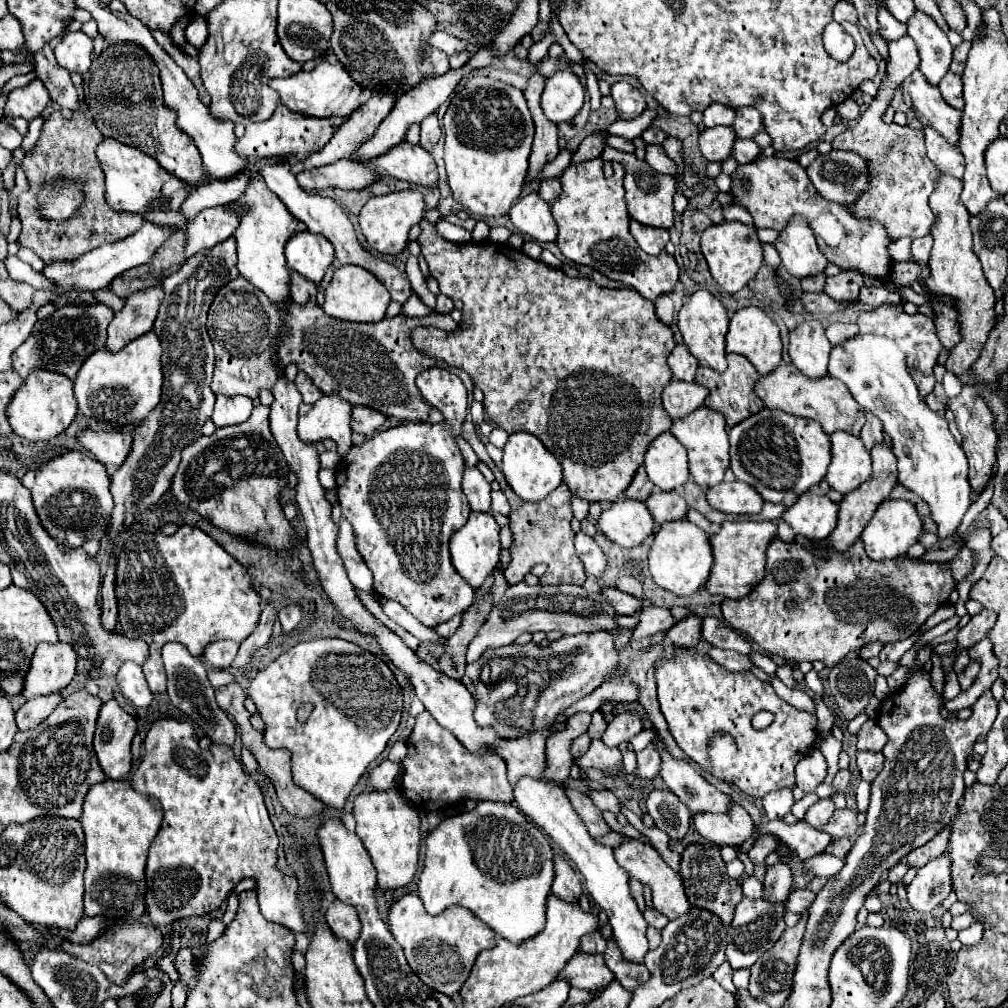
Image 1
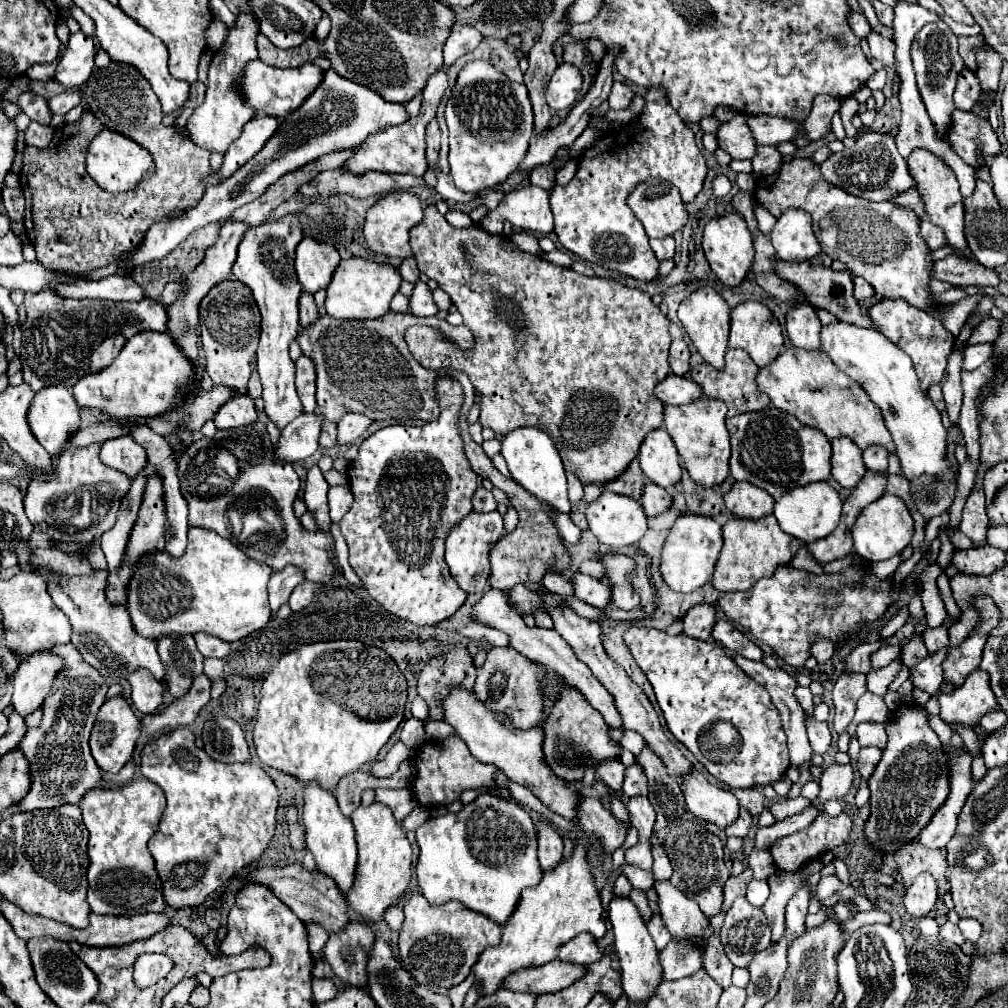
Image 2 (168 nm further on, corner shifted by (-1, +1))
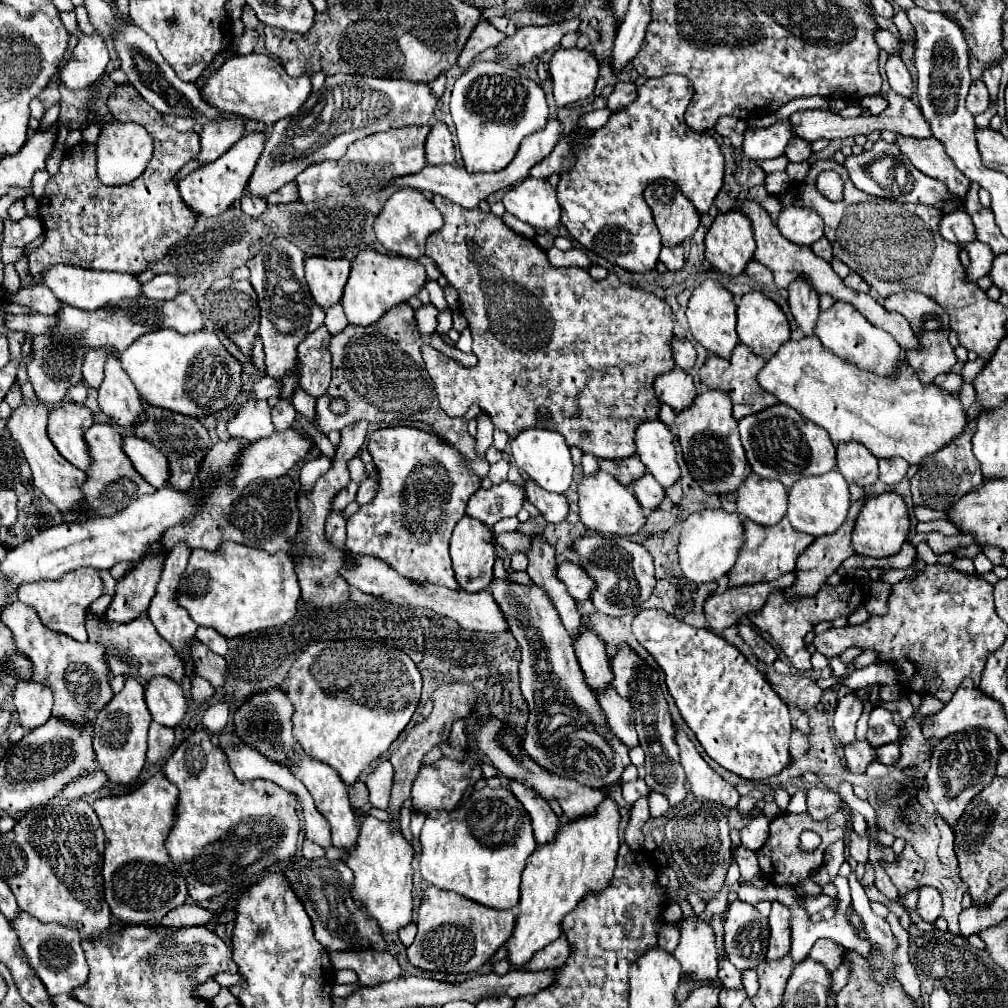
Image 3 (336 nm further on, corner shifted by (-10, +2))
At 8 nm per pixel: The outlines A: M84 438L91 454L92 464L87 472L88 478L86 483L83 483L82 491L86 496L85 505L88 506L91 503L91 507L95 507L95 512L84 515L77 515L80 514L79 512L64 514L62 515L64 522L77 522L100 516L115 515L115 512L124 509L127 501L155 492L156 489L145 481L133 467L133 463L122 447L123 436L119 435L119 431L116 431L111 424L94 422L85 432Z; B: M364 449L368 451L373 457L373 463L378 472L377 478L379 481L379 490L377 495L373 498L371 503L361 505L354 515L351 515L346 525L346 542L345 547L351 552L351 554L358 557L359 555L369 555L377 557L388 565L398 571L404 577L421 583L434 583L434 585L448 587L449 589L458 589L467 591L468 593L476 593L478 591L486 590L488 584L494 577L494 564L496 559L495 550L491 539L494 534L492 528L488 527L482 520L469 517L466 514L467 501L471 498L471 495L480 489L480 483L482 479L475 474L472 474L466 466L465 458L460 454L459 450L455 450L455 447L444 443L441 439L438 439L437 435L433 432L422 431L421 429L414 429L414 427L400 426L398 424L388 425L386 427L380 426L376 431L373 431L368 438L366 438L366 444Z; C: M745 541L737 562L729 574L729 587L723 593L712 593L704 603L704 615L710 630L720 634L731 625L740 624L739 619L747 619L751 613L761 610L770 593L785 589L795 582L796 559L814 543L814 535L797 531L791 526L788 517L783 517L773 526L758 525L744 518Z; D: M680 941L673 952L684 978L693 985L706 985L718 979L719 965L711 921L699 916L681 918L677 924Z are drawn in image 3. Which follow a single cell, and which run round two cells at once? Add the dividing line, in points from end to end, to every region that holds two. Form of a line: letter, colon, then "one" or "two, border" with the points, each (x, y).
A: one
B: two, border (465, 513), (454, 524), (447, 548), (454, 579), (460, 587)
C: two, border (793, 572), (786, 572), (772, 580), (729, 587)
D: one

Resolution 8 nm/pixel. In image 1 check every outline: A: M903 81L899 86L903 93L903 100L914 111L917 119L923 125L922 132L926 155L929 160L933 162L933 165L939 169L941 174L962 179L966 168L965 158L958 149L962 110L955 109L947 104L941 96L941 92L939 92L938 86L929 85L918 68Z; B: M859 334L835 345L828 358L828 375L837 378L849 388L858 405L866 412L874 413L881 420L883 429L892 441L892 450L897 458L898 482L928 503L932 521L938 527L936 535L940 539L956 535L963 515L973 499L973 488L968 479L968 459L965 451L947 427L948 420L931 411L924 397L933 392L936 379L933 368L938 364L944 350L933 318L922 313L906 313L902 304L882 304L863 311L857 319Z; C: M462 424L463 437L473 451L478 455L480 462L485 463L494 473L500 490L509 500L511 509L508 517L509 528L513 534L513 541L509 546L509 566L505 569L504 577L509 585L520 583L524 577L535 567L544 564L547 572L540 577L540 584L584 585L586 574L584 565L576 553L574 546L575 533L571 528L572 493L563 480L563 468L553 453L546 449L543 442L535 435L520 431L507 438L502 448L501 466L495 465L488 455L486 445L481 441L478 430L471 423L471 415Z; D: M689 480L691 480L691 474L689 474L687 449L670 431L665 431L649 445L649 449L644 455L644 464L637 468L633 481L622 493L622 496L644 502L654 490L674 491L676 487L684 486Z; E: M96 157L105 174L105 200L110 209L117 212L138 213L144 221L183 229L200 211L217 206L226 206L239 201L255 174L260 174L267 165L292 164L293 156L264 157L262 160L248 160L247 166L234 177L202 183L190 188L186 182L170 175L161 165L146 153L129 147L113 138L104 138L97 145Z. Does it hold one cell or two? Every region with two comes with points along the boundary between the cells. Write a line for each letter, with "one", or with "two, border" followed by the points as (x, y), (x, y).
A: two, border (923, 126), (927, 124), (934, 128), (957, 146)
B: two, border (859, 334), (871, 332), (891, 339), (903, 353), (907, 370), (923, 398)
C: two, border (500, 466), (500, 471), (506, 482), (525, 500), (538, 501), (563, 482)
D: two, border (644, 464), (646, 475), (656, 489)
E: two, border (192, 188), (179, 207), (180, 214), (186, 224)

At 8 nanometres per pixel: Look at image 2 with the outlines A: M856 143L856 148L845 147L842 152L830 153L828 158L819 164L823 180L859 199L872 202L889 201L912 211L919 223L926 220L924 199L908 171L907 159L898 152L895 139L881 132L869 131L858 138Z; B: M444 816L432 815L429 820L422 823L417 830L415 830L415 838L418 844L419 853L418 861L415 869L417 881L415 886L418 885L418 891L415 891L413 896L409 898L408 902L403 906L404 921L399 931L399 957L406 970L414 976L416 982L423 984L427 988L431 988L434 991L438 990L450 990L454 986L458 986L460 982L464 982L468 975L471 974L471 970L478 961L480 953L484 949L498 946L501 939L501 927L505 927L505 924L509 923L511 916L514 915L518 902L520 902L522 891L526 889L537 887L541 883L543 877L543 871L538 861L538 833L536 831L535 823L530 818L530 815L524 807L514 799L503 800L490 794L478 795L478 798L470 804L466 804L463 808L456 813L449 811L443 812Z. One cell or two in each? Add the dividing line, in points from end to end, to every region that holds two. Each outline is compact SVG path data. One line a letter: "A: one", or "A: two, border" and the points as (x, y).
A: two, border (915, 185), (907, 187), (889, 201)
B: two, border (417, 891), (431, 905), (456, 900), (475, 911), (487, 915), (501, 926)

